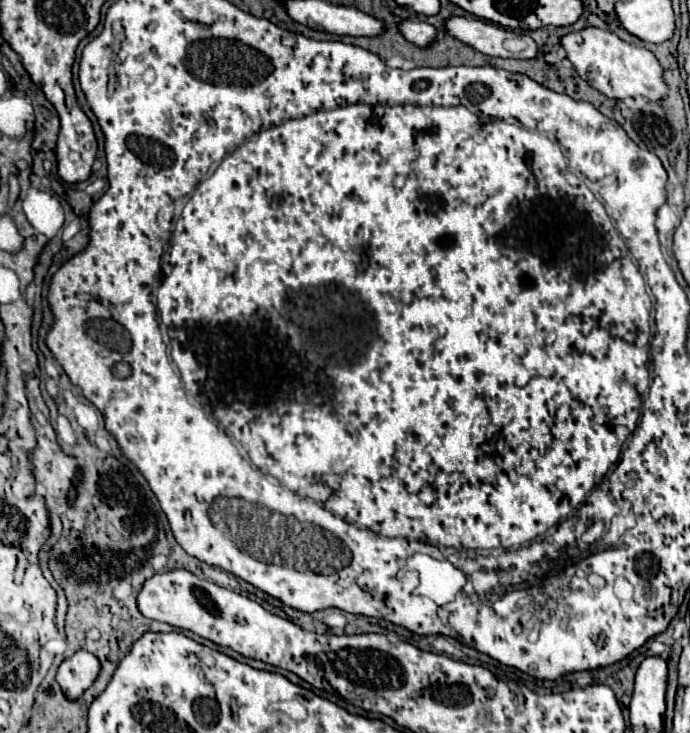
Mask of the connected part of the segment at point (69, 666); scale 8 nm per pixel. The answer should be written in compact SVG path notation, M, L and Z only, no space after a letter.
M78 651L70 659L62 661L56 673L56 681L64 695L68 695L70 701L76 701L96 681L98 673L100 661L96 659L96 655L88 651Z

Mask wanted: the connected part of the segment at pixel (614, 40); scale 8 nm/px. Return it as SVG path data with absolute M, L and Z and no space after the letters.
M584 27L580 31L572 31L562 35L560 39L568 61L574 65L576 73L594 89L612 99L624 99L642 95L652 101L664 99L666 83L662 81L662 67L656 57L636 45L630 45L618 39L612 31L600 27Z

